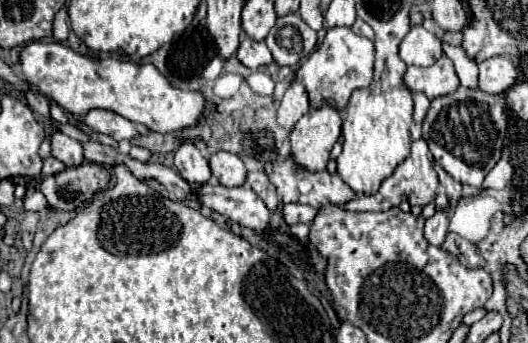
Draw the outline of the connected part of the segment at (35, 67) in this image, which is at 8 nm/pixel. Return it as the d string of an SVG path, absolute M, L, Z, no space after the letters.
M32 42L22 50L20 66L30 86L38 88L44 96L52 98L64 110L80 118L88 114L88 110L104 108L160 134L196 128L204 118L204 94L176 90L176 86L172 86L168 78L164 78L164 74L160 74L160 70L156 70L152 64L134 64L118 58L94 60L70 50L60 42Z

